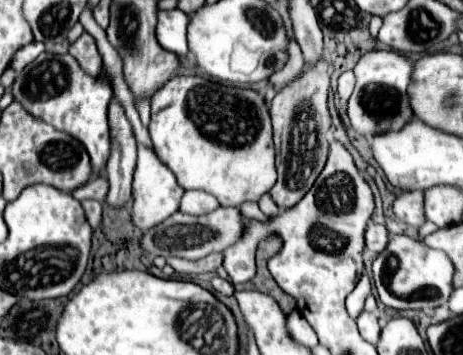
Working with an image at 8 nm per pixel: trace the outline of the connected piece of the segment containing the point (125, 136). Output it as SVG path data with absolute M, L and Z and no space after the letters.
M113 98L109 104L109 126L111 126L111 160L107 162L107 178L109 178L109 194L107 204L115 210L125 208L131 190L131 178L135 170L135 136L125 118L123 108Z

